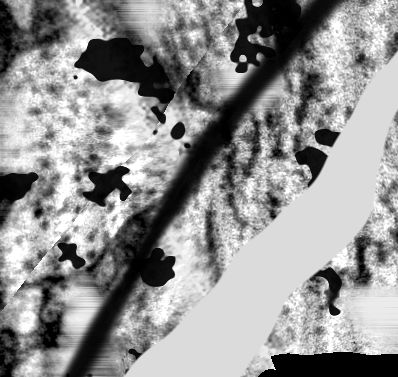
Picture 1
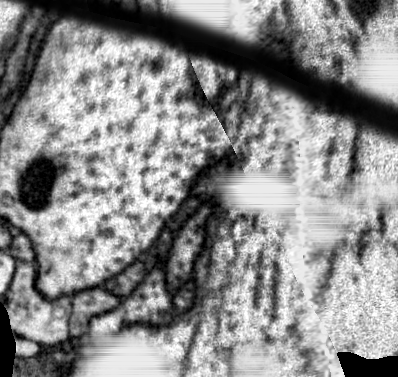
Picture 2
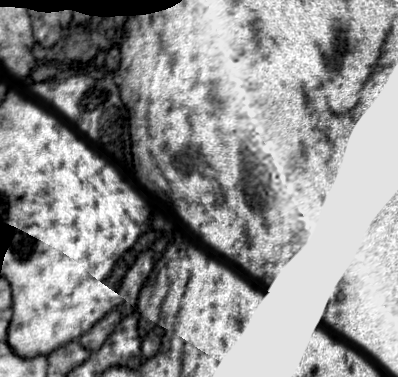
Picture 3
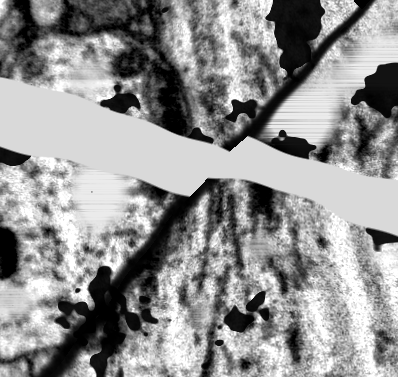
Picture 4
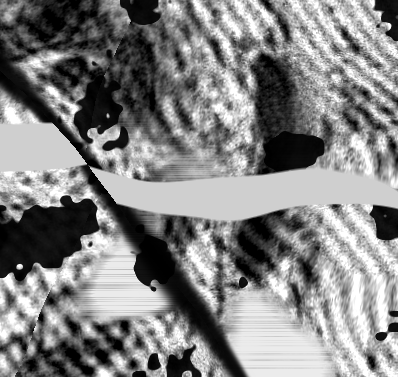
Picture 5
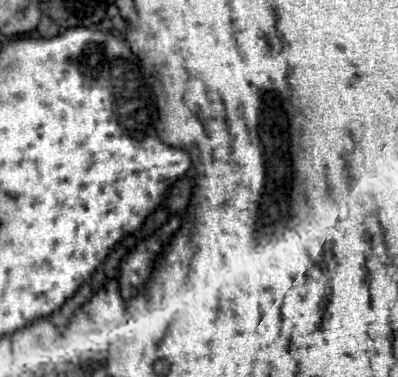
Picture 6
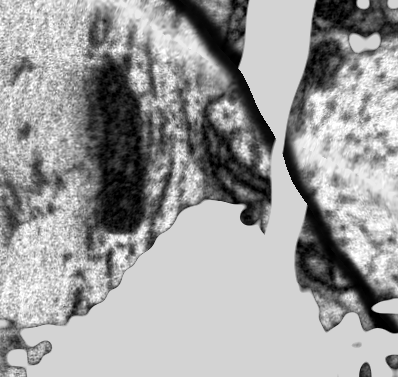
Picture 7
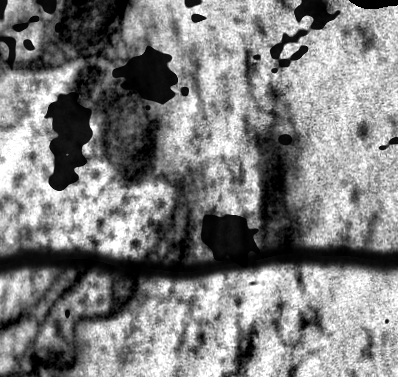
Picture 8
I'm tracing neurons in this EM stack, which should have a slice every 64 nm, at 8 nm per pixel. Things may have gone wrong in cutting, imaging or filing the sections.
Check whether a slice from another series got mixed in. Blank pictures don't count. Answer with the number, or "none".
none

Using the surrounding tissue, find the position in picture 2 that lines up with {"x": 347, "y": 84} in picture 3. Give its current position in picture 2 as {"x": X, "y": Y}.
{"x": 381, "y": 9}

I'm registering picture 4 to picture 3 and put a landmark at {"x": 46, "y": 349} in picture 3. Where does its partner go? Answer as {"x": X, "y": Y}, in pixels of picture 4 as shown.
{"x": 31, "y": 346}

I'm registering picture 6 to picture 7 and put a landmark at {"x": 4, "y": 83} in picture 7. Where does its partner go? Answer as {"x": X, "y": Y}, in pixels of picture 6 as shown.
{"x": 375, "y": 97}

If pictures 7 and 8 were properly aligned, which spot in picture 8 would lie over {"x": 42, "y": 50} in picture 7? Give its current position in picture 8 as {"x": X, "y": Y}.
{"x": 337, "y": 105}

